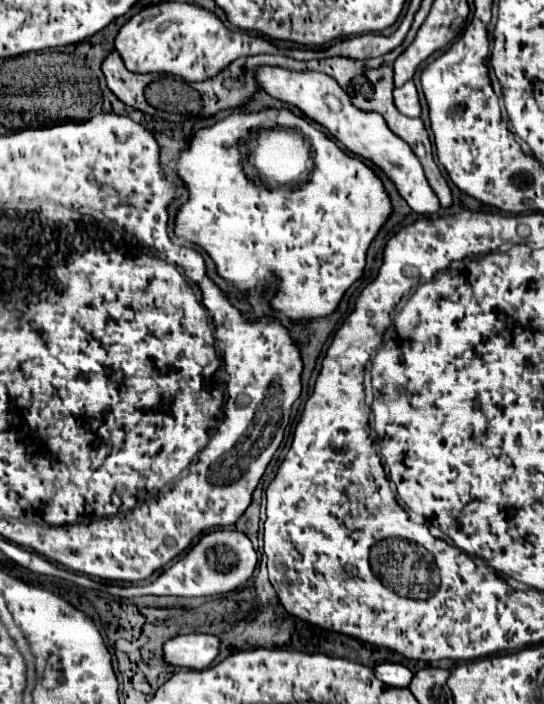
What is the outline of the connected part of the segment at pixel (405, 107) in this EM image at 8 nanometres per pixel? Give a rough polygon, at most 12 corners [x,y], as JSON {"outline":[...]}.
{"outline":[[412,80],[394,90],[404,116],[420,116],[418,92]]}

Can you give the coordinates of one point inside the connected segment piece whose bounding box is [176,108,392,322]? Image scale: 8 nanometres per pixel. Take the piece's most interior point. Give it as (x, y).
(314, 240)

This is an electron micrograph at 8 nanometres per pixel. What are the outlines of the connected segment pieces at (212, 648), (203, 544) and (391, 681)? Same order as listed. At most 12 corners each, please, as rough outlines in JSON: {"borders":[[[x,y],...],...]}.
{"borders":[[[186,634],[164,644],[164,662],[208,668],[218,654],[212,634]],[[238,530],[206,534],[144,586],[120,598],[212,596],[240,588],[256,552]],[[402,664],[374,668],[378,680],[388,686],[408,688],[414,678]]]}

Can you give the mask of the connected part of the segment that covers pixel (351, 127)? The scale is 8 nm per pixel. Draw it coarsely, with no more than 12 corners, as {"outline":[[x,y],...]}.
{"outline":[[258,68],[272,98],[296,106],[378,166],[408,206],[440,202],[410,146],[352,106],[326,74]]}

